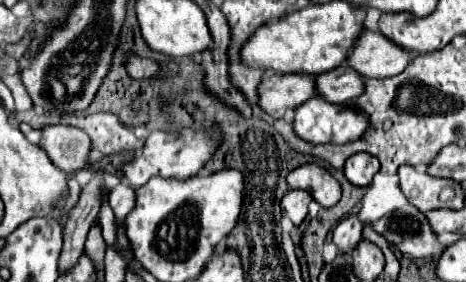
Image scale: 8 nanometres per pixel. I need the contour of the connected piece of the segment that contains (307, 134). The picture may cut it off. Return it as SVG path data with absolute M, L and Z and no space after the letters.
M313 96L295 108L295 134L311 144L347 144L359 138L367 128L367 116L353 110L327 104Z

